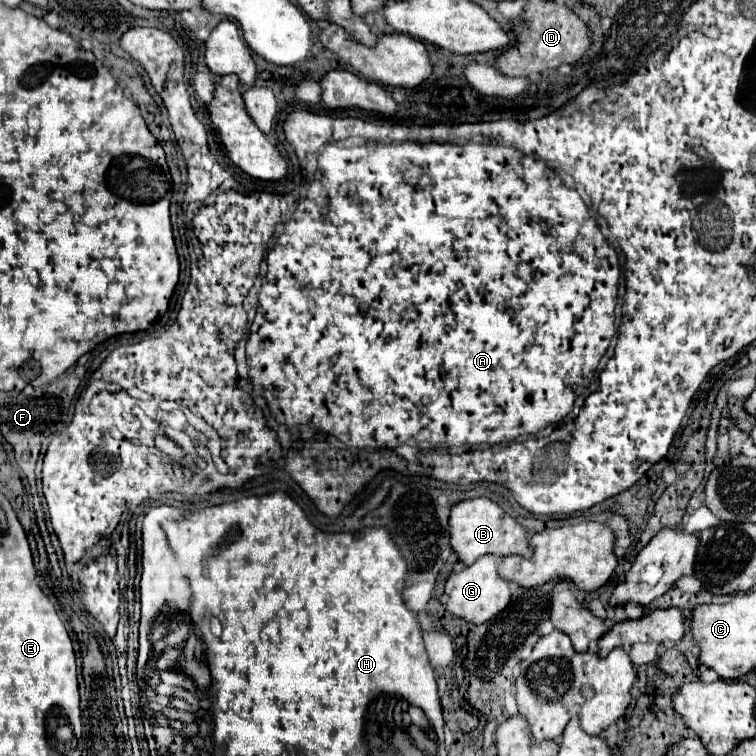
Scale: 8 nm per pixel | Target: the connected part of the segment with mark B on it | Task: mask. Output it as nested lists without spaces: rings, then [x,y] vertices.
[[[476,497],[476,499],[468,499],[454,505],[450,513],[450,545],[454,553],[458,555],[458,561],[464,565],[472,565],[482,555],[496,555],[496,557],[508,557],[508,555],[530,557],[532,555],[526,529],[518,525],[510,515],[506,515],[496,503],[492,503],[486,497]]]

